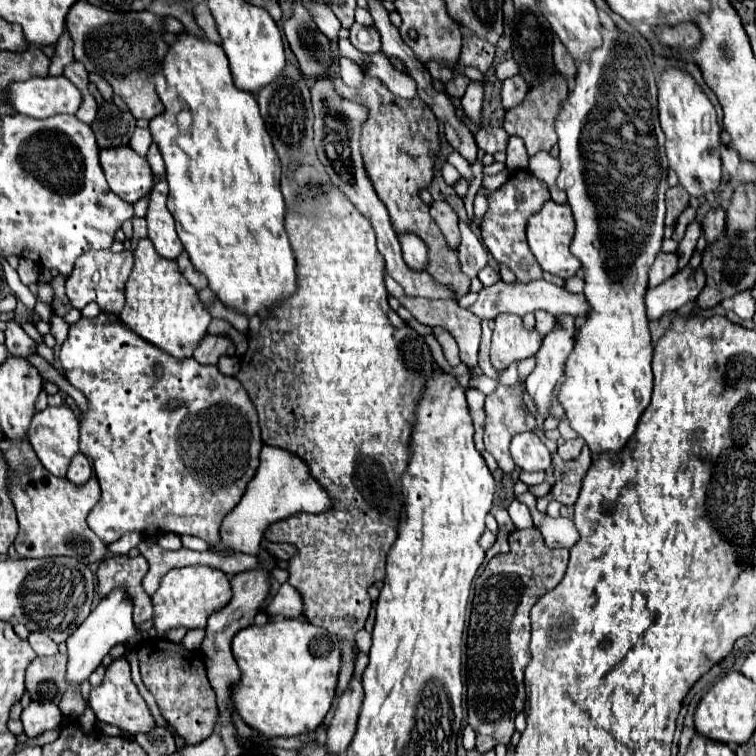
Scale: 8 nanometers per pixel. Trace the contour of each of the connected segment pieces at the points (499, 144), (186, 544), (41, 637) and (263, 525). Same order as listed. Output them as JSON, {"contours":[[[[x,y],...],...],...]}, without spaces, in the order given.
{"contours":[[[[480,127],[474,137],[480,149],[484,149],[486,153],[496,153],[506,149],[510,135],[502,127]]],[[[191,535],[181,536],[182,546],[184,548],[196,551],[205,551],[210,549],[210,546],[202,539]]],[[[40,631],[30,633],[28,643],[32,645],[32,649],[34,649],[38,655],[56,655],[56,653],[58,653],[58,645],[56,645],[48,635],[44,635],[44,633],[40,633]]],[[[264,445],[260,453],[260,467],[254,479],[248,483],[242,501],[222,521],[220,529],[222,547],[218,549],[234,549],[258,557],[260,539],[272,523],[298,513],[314,513],[314,515],[326,513],[326,509],[330,507],[332,507],[330,493],[320,485],[320,481],[312,477],[308,463],[304,463],[304,459],[296,457],[294,453],[288,453],[286,449]]]]}

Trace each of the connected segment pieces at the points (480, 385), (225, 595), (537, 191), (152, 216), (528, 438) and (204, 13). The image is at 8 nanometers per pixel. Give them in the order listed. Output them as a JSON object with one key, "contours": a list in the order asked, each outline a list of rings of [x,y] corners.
{"contours":[[[[480,376],[480,378],[470,378],[469,387],[476,387],[480,391],[484,391],[486,395],[490,391],[494,391],[498,386],[497,380],[491,379],[487,376]]],[[[186,565],[178,569],[170,569],[156,593],[152,595],[152,605],[154,605],[154,629],[156,637],[164,639],[172,629],[206,629],[206,619],[212,611],[224,607],[230,601],[230,581],[228,577],[212,567],[206,565]]],[[[528,171],[512,173],[512,177],[500,189],[490,193],[490,207],[480,221],[482,241],[488,247],[488,251],[492,253],[492,257],[500,265],[506,265],[518,277],[518,281],[542,279],[542,269],[540,269],[540,265],[536,265],[536,259],[532,257],[532,253],[528,249],[524,229],[526,229],[528,217],[532,213],[538,213],[538,209],[542,209],[542,205],[548,199],[550,199],[550,193],[548,193],[548,187],[544,185],[544,181],[532,177],[532,173],[528,173]]],[[[162,179],[154,185],[150,193],[150,205],[146,213],[148,221],[148,239],[154,243],[154,249],[164,259],[176,259],[182,253],[182,243],[174,229],[174,217],[166,207],[168,183]]],[[[520,433],[510,443],[514,463],[524,471],[546,471],[550,467],[550,451],[534,433]]],[[[206,3],[196,5],[196,23],[204,29],[204,33],[208,35],[208,39],[210,39],[212,43],[220,43],[220,35],[218,35],[218,31],[214,29],[214,19],[212,19],[210,9],[208,9]]]]}

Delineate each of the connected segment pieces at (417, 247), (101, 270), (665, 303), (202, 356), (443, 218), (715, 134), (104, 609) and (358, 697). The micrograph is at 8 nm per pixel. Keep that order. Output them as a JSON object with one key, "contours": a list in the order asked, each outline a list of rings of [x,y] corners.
{"contours":[[[[404,233],[398,239],[402,245],[404,261],[410,265],[410,269],[424,271],[428,265],[428,247],[424,245],[424,241],[420,241],[420,237],[416,237],[412,233]]],[[[110,249],[88,251],[76,259],[76,265],[66,281],[66,295],[76,309],[84,309],[90,301],[98,303],[104,313],[120,313],[124,307],[124,285],[134,267],[134,257],[130,251],[114,253]]],[[[684,267],[656,289],[646,291],[644,303],[648,319],[656,321],[666,313],[678,311],[686,303],[694,301],[702,291],[702,287],[704,287],[704,271],[700,267],[694,271],[690,267]]],[[[206,335],[204,341],[200,341],[200,347],[194,351],[194,359],[200,365],[216,365],[222,355],[234,355],[234,343],[226,337],[214,335]]],[[[434,201],[430,205],[430,215],[438,223],[438,227],[444,233],[448,245],[450,247],[458,247],[458,243],[460,243],[460,231],[458,231],[458,215],[454,213],[454,209],[450,205]]],[[[668,69],[658,79],[658,113],[662,131],[666,135],[666,157],[670,167],[676,171],[680,185],[696,199],[716,191],[722,181],[720,125],[706,93],[688,73]]],[[[116,589],[108,599],[100,601],[98,607],[88,615],[88,619],[68,637],[66,647],[68,647],[68,669],[66,669],[66,683],[68,683],[68,691],[64,693],[62,701],[60,701],[60,711],[62,715],[76,715],[80,717],[86,709],[86,701],[80,693],[80,685],[92,675],[92,671],[102,663],[102,659],[108,655],[108,651],[118,645],[136,645],[140,643],[142,633],[136,629],[134,621],[132,621],[132,601],[128,601],[128,597]]],[[[352,679],[348,691],[338,701],[338,707],[334,711],[332,723],[326,733],[324,747],[326,747],[328,755],[342,755],[348,749],[348,745],[356,733],[356,719],[360,713],[362,697],[364,697],[364,693],[362,693],[360,679]]]]}

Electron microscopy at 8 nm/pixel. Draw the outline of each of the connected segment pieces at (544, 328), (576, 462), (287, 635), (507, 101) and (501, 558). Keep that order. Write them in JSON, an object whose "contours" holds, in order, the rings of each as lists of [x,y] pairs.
{"contours":[[[[536,311],[534,315],[536,315],[536,331],[538,331],[542,337],[546,337],[546,335],[558,325],[558,319],[556,319],[554,315],[546,313],[546,311]]],[[[584,447],[582,453],[572,461],[554,459],[554,477],[556,483],[552,485],[552,497],[564,505],[572,505],[578,499],[582,477],[592,465],[590,449]]],[[[300,619],[268,621],[260,627],[250,625],[240,629],[232,639],[232,653],[242,675],[232,687],[230,699],[234,711],[248,727],[266,737],[290,737],[310,733],[322,723],[332,707],[340,671],[340,643],[334,633]]],[[[514,75],[502,83],[502,105],[504,109],[512,109],[522,103],[524,95],[528,93],[528,85],[522,75]]],[[[536,527],[512,531],[508,535],[508,543],[510,551],[494,555],[482,575],[476,577],[476,593],[468,627],[468,723],[476,731],[476,749],[480,753],[494,749],[496,743],[510,743],[514,733],[514,717],[524,709],[526,703],[524,669],[530,661],[530,609],[546,591],[554,589],[562,581],[568,565],[568,549],[550,549]]]]}

